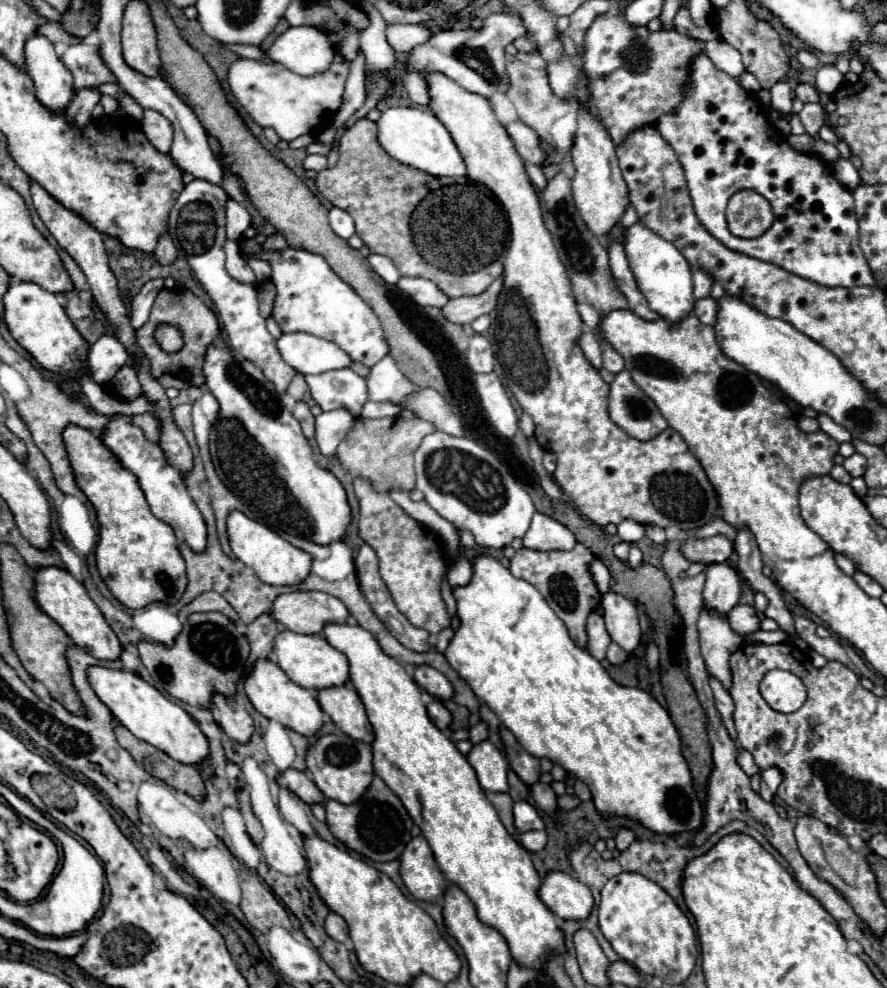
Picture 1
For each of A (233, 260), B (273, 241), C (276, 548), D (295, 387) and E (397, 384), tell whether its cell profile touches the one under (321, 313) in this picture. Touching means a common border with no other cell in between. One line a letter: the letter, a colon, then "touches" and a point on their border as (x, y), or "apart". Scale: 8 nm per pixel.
A: touches (241, 250)
B: touches (269, 249)
C: apart
D: apart
E: touches (379, 359)

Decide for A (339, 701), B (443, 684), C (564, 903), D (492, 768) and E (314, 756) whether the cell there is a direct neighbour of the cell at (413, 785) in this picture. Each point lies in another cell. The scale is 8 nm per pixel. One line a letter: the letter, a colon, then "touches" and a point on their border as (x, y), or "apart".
A: touches (364, 710)
B: touches (417, 683)
C: touches (544, 903)
D: touches (475, 772)
E: touches (371, 758)

